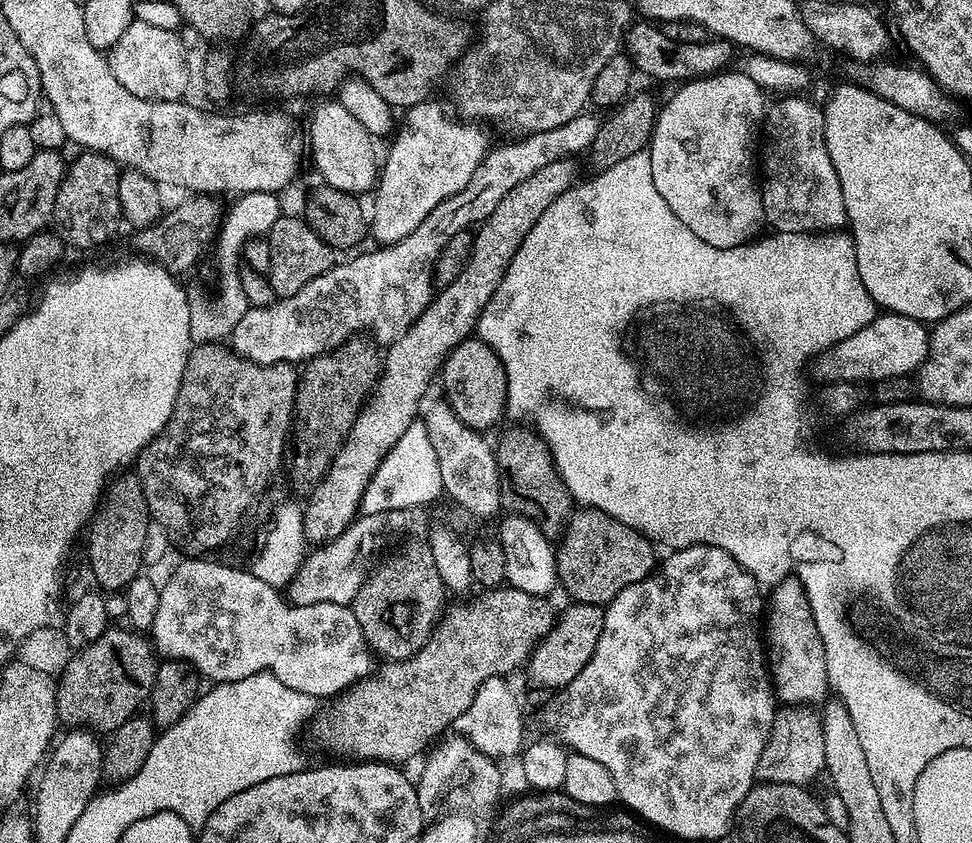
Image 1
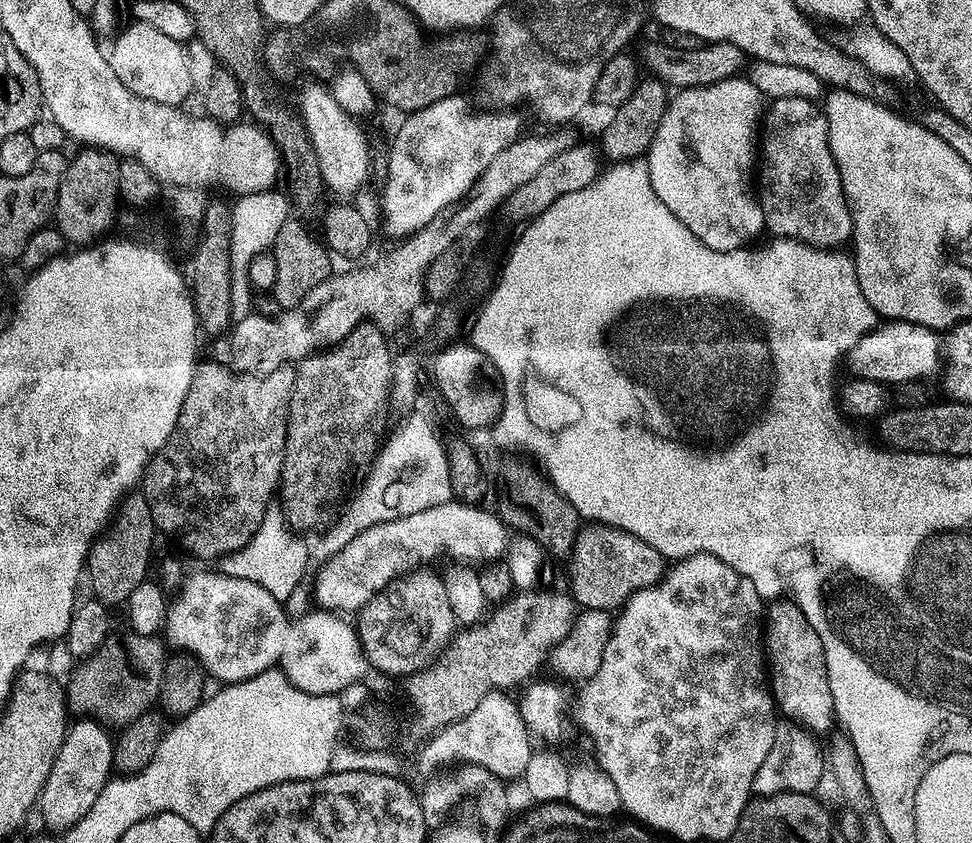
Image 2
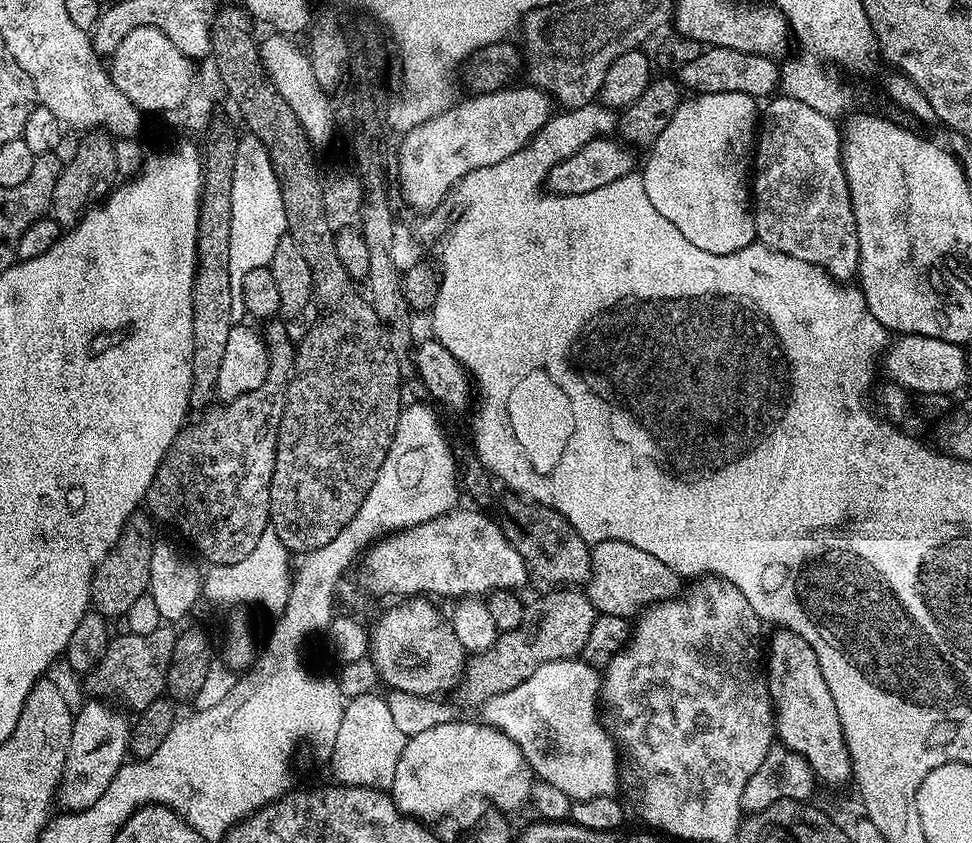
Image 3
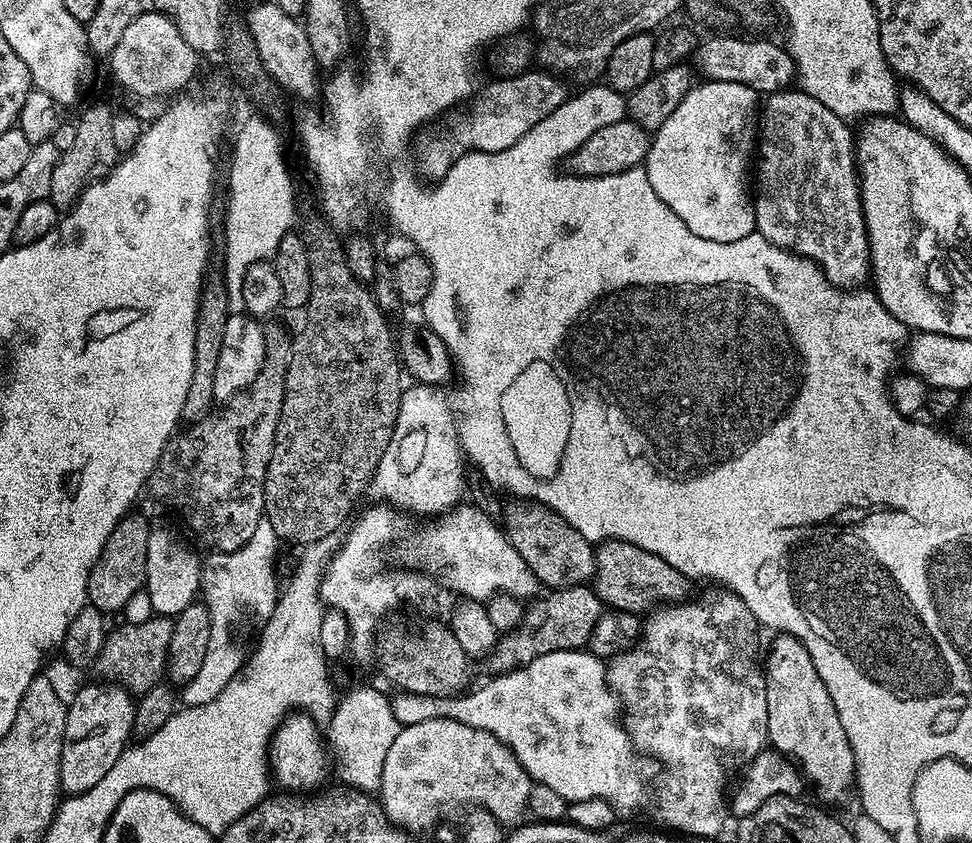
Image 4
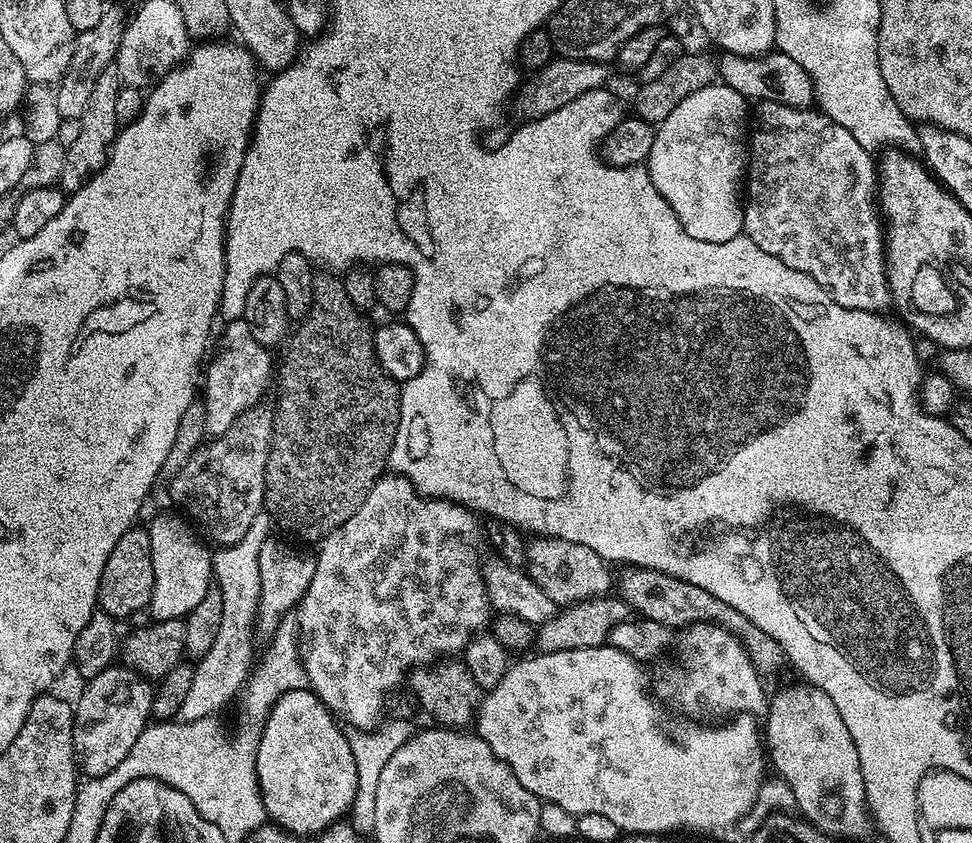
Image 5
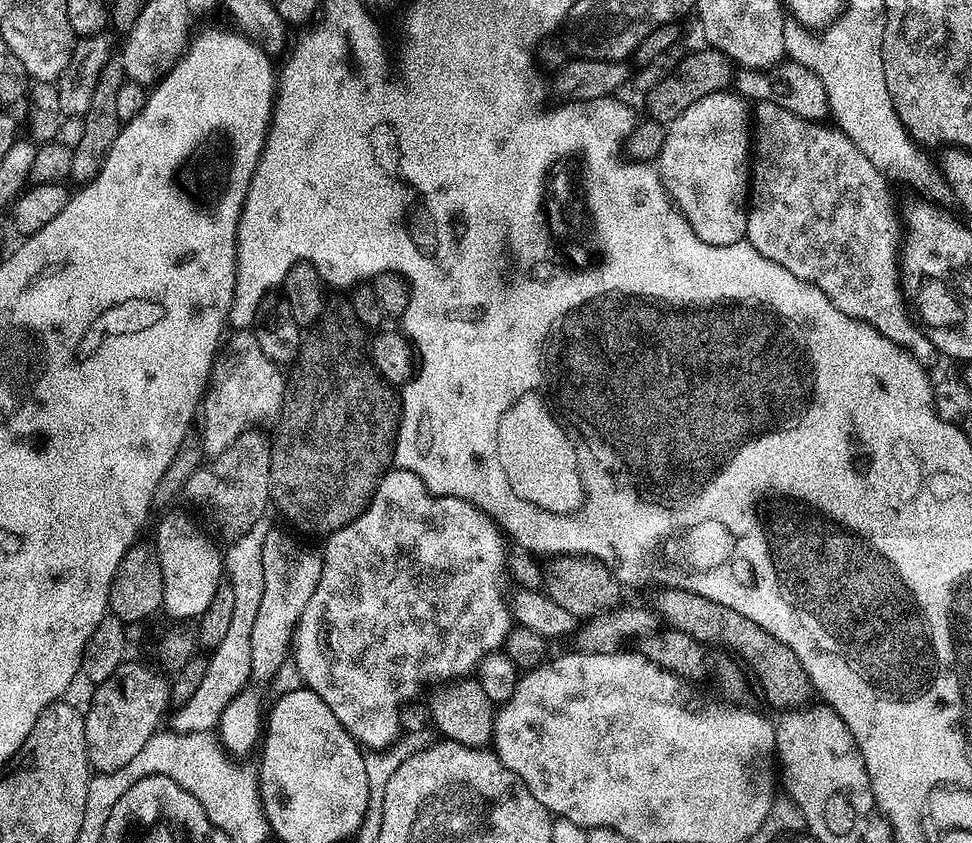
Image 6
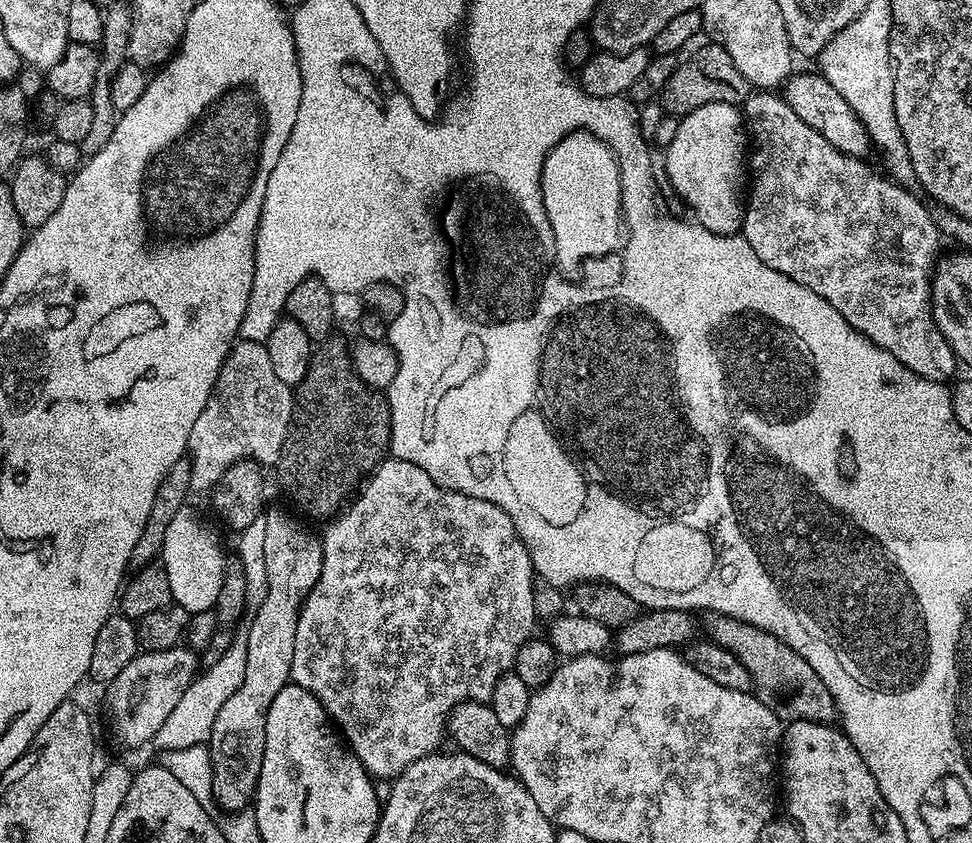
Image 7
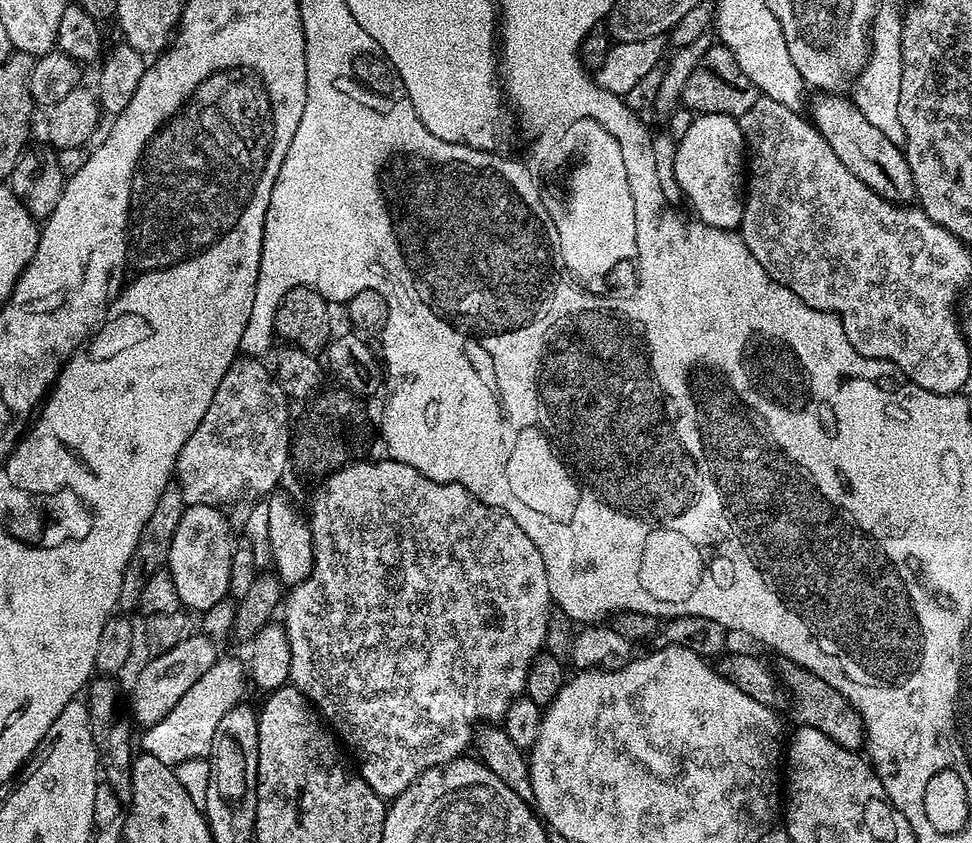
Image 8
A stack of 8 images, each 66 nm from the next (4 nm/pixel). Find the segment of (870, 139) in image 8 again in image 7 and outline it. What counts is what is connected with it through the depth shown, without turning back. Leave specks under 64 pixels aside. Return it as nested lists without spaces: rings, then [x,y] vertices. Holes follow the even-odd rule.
[[[819,71],[798,72],[790,75],[782,85],[782,95],[790,110],[794,110],[794,114],[798,114],[798,118],[802,118],[810,130],[818,130],[818,134],[822,134],[830,146],[842,150],[847,156],[867,157],[867,152],[873,151],[872,141],[842,94],[838,94],[838,90],[834,90],[834,86],[830,86],[830,82],[826,82]]]

